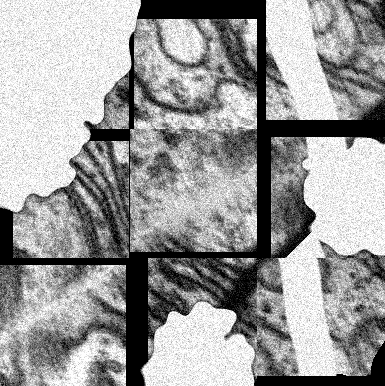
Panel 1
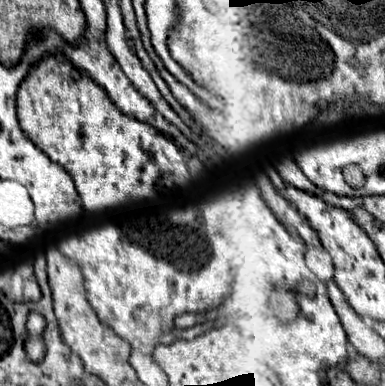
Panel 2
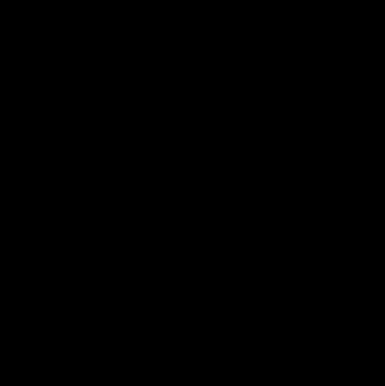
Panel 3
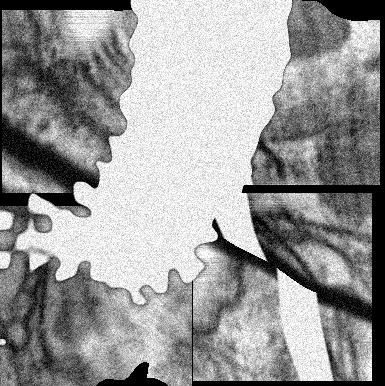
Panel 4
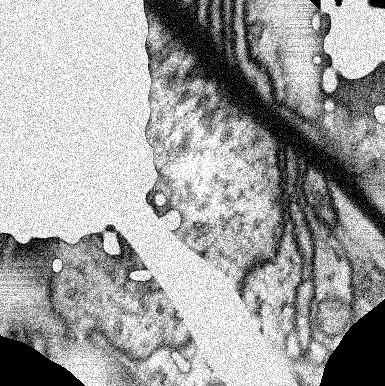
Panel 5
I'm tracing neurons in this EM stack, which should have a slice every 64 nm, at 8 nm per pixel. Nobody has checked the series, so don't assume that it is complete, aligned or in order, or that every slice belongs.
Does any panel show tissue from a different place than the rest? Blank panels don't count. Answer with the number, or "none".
none

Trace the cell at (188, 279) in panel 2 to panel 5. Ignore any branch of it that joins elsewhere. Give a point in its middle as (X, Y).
(199, 216)

